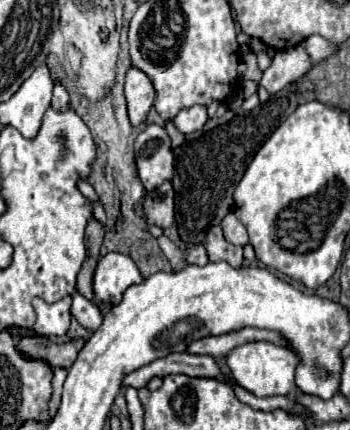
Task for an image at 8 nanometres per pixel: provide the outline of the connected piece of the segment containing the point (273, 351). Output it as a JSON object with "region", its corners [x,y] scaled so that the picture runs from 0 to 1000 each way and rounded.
{"region":[[[717,795],[677,805],[649,828],[649,851],[666,865],[666,879],[683,898],[711,907],[729,921],[820,921],[849,907],[843,898],[843,856],[854,851],[854,828],[809,805],[780,795]]]}

